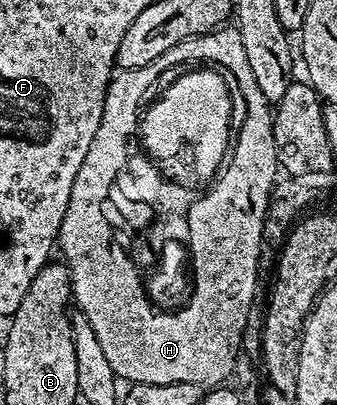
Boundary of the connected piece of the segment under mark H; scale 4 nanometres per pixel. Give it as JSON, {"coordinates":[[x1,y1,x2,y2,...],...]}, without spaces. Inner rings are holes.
{"coordinates":[[218,27,207,34,199,34,196,37,188,37,188,39,181,41,180,45,169,47,167,51,163,51,163,55,157,56,151,63,144,65,141,68,129,68,118,70,113,77,110,78,110,83,105,91,104,106,102,107,102,115,100,116,100,123,91,143,87,149,83,164,76,172,75,181,71,185,71,192,67,201,66,214,63,217,63,223,60,225,58,233,58,246,63,255,64,264,69,269,70,292,72,300,75,302,76,308,85,313,86,319,90,321,91,327,94,328,95,335,98,336,98,341,103,347,103,353,113,371,118,378,126,380,128,383,177,383,179,381,187,381,200,385,202,387,217,387,222,383,228,382,233,375,233,364,237,358,237,350,241,347,241,336,243,335,243,327,247,323,247,311,255,304,253,297,257,293,257,273,259,274,259,262,261,260,261,236,263,229,257,229,257,221,263,221,265,218,265,208,269,202,269,193,273,190,273,182,278,180,279,169,269,169,269,161,278,161,277,153,269,153,269,144,273,142,273,115,271,112,270,102,265,100,263,91,259,91,259,83,255,83,255,75,251,75,251,67,247,63,247,55,243,52,243,39,239,39,239,31,235,27],[187,61,209,61,211,63,219,63,222,65,222,70,225,73,237,76,237,81,241,81,241,89,245,89,245,97,249,97,249,125,245,125,245,133,241,133,241,153,237,153,237,161,241,161,241,165,233,165,233,173,229,173,229,177,218,176,212,182,212,185,217,189,217,193,206,192,204,196,209,200,209,209,213,209,213,213,201,213,201,225,197,225,197,209,189,209,189,213,193,216,193,221,187,226,187,233,189,233,189,241,187,240,187,249,191,254,191,292,188,294,187,300,180,306,182,307,178,313,169,313,173,311,158,311,153,302,147,296,146,286,143,284,143,277,137,274,137,269,133,266,133,261,128,256,130,255,126,250,119,247,112,247,107,243,107,227,103,218,100,215,99,201,103,198,108,183,111,182,117,173,122,172,126,168,125,165,125,148,129,145,129,136,133,137,138,132,138,122,141,113,139,105,148,93,151,85,161,76,165,71,173,68,179,63],[245,149,253,149,253,153,249,153,249,157,245,157],[217,209,253,209,253,213,217,213],[233,221,245,221,245,225,253,225,253,229,241,229,241,225,237,225,237,229,233,229]]}

